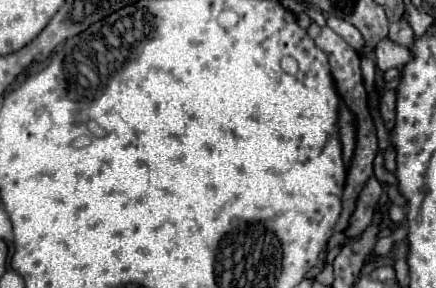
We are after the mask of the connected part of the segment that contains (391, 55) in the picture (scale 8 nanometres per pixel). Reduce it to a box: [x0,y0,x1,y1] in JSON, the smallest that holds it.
[374,39,410,71]

